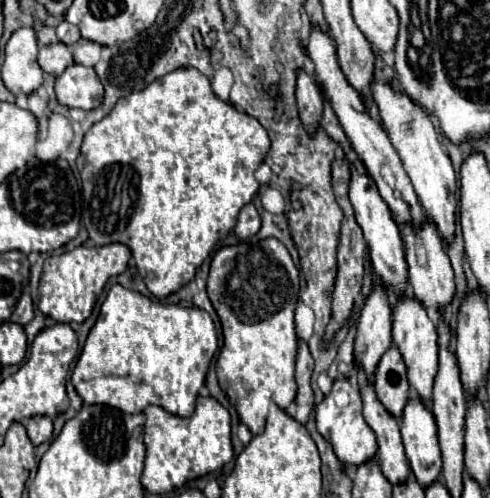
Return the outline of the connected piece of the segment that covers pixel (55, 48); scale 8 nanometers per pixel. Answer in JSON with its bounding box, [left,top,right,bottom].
[38,43,72,75]

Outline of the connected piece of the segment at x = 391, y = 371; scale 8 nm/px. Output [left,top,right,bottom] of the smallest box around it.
[374,345,410,417]

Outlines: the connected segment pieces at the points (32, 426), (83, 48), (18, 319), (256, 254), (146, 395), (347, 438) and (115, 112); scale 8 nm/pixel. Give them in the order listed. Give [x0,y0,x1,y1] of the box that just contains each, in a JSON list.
[[24,415,52,447],[74,39,102,67],[10,293,34,325],[208,239,298,435],[72,283,216,417],[316,377,378,467],[78,67,270,299]]

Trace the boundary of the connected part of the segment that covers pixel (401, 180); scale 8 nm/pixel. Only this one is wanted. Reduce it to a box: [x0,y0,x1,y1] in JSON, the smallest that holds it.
[306,27,422,225]

